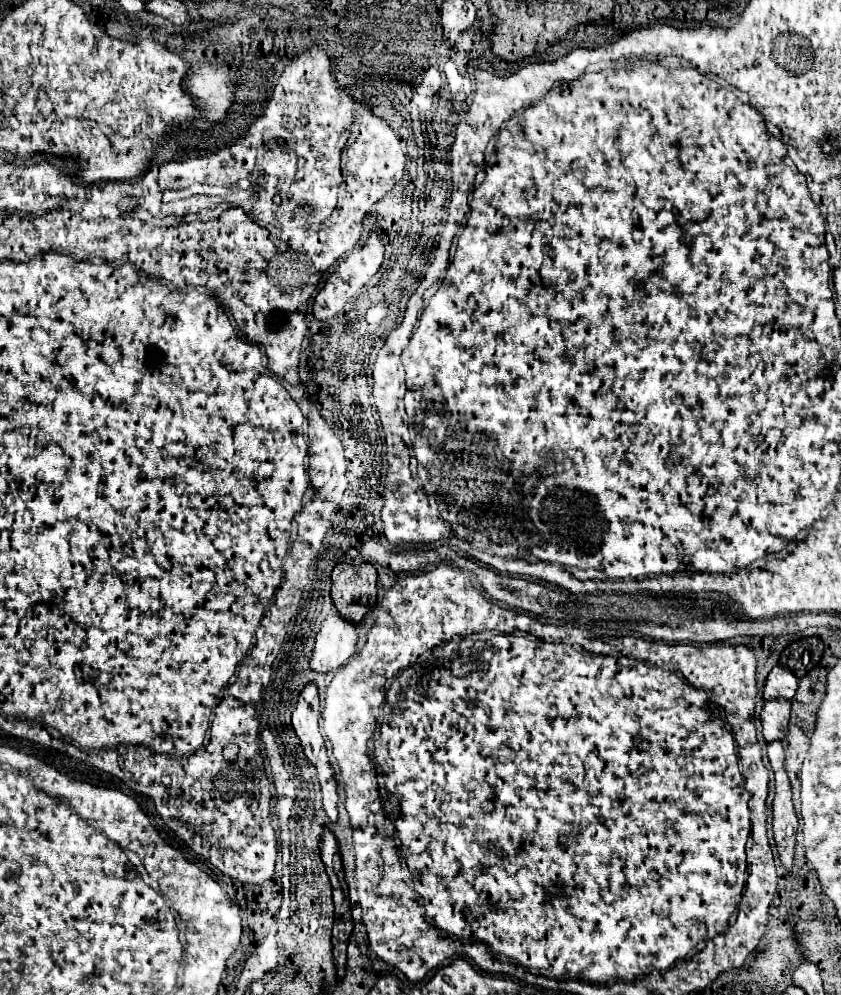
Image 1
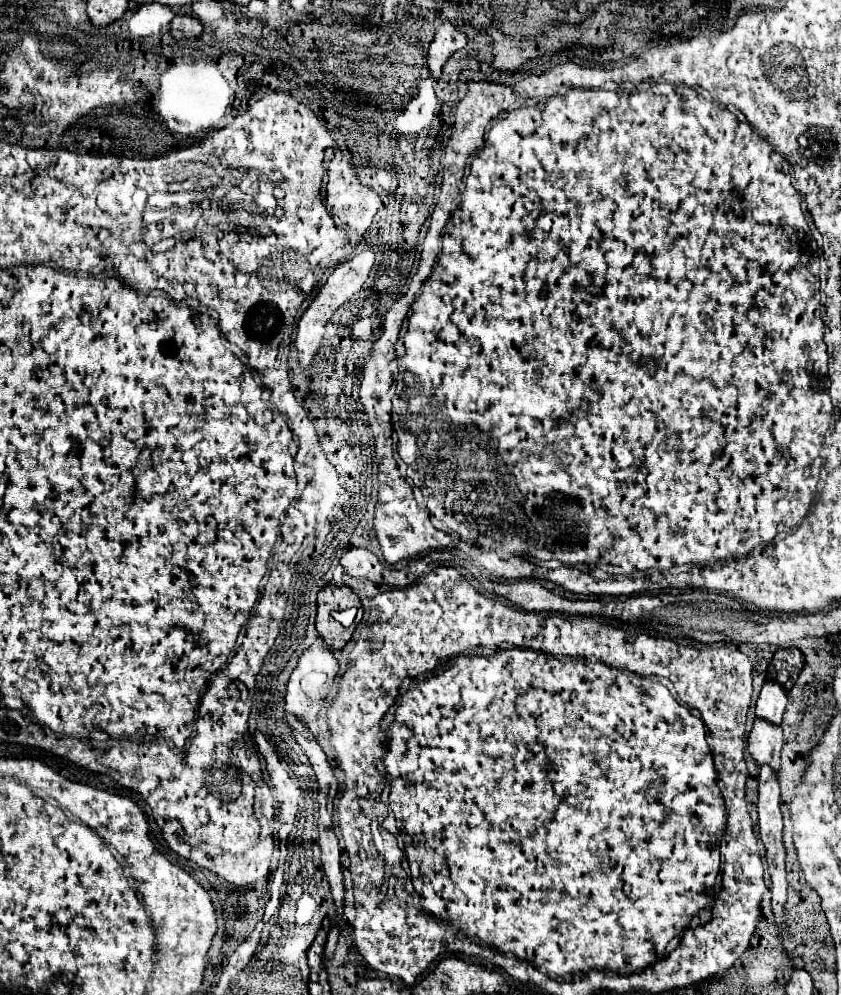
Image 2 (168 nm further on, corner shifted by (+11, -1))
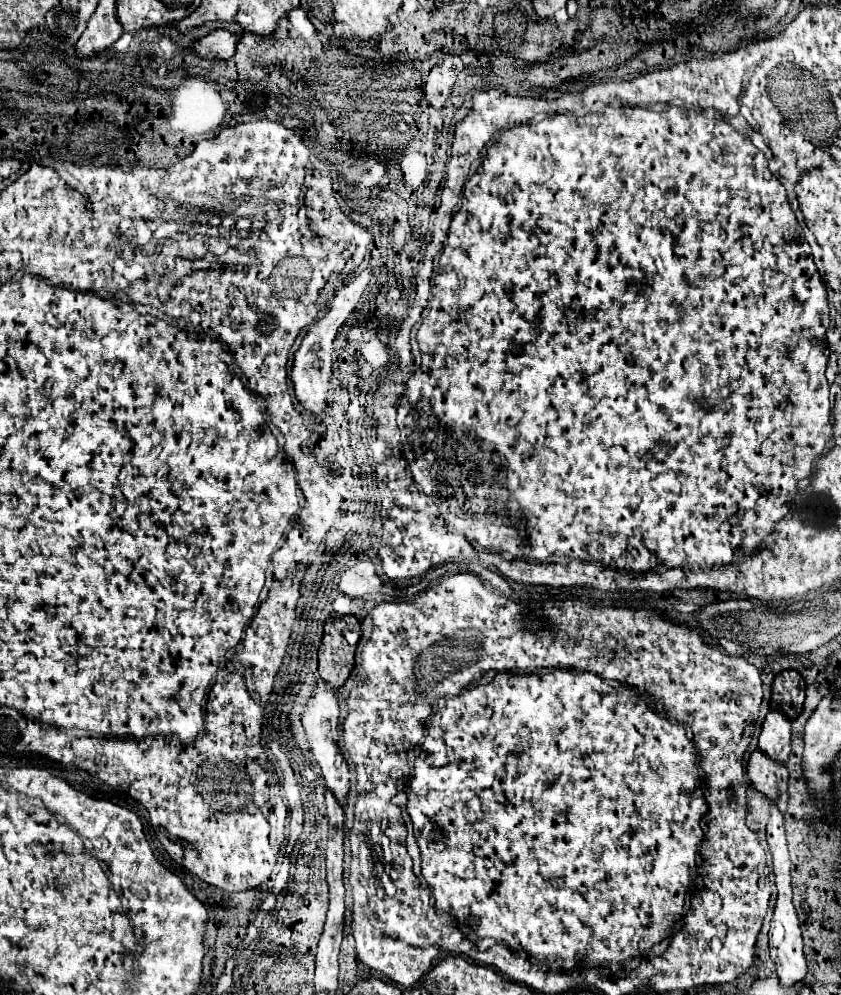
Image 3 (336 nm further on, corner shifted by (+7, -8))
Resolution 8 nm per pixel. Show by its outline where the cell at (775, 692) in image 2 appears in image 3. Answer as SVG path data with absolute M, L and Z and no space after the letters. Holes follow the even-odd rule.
M769 712L759 736L759 750L775 762L785 764L791 754L791 722L785 714Z

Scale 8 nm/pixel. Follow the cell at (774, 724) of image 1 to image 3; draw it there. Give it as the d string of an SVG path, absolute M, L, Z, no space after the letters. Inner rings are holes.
M755 750L749 758L747 774L755 790L767 796L767 800L771 800L781 810L781 814L785 814L787 798L789 798L787 796L787 778L789 778L787 768L777 766L777 762L767 762L765 754Z

